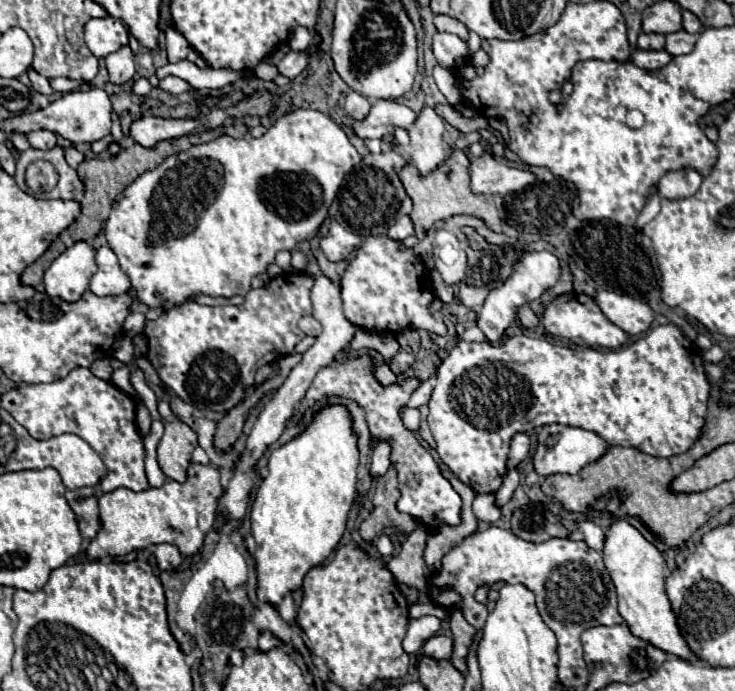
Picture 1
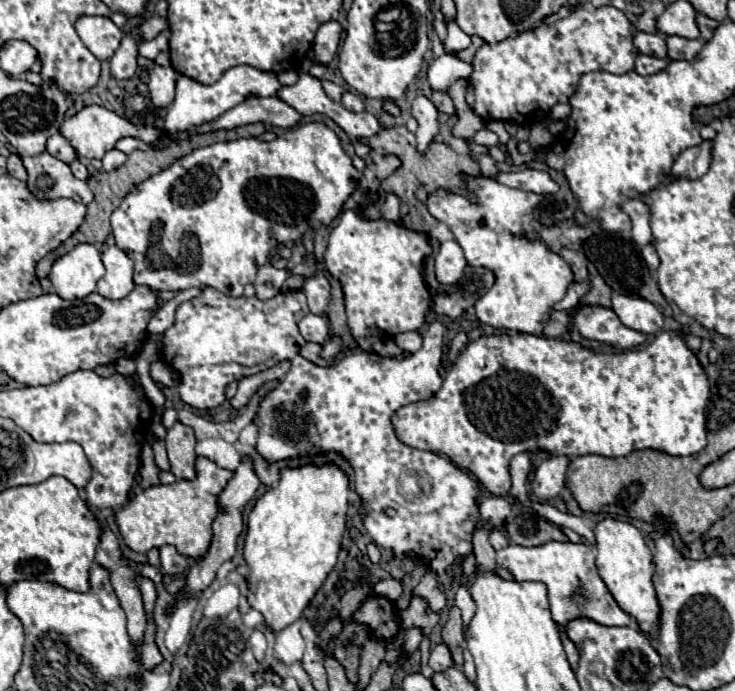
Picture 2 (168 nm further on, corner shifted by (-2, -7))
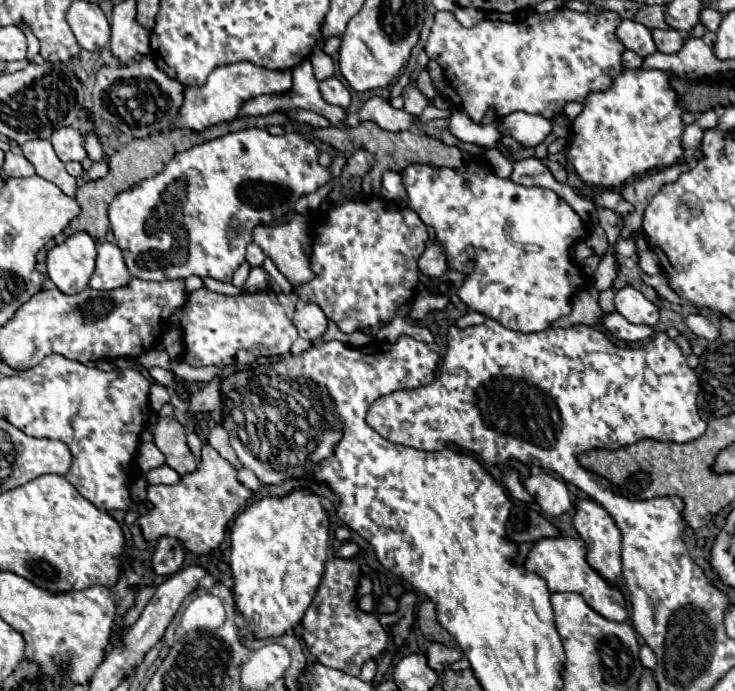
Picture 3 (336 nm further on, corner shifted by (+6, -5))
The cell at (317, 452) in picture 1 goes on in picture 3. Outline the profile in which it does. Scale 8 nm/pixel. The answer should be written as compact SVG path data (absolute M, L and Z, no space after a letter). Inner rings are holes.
M299 487L299 489L293 489L291 493L283 495L283 497L263 497L255 503L251 503L243 513L237 515L235 519L235 525L231 529L231 571L233 571L233 579L235 579L235 585L233 585L233 593L235 593L235 605L237 609L251 621L253 625L253 615L257 613L259 615L259 629L253 633L255 637L279 637L283 635L287 629L293 629L297 623L301 623L309 603L313 601L313 595L321 583L321 577L323 577L323 571L325 571L325 561L327 561L327 549L329 549L329 515L327 511L323 509L321 505L323 497L321 495L315 495L313 491L305 489L305 487Z

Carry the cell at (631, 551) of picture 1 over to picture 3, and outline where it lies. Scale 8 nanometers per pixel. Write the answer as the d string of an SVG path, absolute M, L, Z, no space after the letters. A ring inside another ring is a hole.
M581 499L577 501L577 513L573 517L573 525L581 539L587 545L587 561L605 577L605 581L613 581L613 585L619 585L621 581L621 529L615 525L613 517L593 499Z

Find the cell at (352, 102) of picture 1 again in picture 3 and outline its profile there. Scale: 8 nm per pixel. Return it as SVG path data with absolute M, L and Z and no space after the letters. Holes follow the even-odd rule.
M335 77L325 79L325 81L319 83L319 89L321 89L323 99L325 99L327 103L339 105L339 107L343 107L343 109L347 109L347 107L351 105L351 95L349 95L347 87L345 87L339 79L335 79Z

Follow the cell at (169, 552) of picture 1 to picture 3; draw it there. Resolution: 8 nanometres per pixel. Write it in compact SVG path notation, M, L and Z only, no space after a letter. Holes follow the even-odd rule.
M161 537L157 541L157 547L155 547L155 553L153 553L153 569L157 575L173 575L181 569L183 565L183 559L185 559L185 549L183 545L177 541L177 539L171 539L171 537Z

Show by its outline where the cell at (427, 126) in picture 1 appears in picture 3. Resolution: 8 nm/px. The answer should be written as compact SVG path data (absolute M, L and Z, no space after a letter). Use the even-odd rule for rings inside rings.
M409 85L403 93L403 99L405 99L405 105L403 105L403 111L411 113L411 115L421 115L423 109L429 105L429 99L419 93L419 89L415 85Z

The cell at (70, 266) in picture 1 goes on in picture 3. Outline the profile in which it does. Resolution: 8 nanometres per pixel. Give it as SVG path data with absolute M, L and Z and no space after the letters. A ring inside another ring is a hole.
M75 233L47 253L47 277L61 293L75 295L89 285L95 255L95 241L87 233Z

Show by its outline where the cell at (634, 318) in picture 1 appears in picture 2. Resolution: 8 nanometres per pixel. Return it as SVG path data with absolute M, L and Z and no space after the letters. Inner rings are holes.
M613 295L613 307L611 309L619 315L623 325L627 325L635 331L655 335L663 327L663 315L647 299Z

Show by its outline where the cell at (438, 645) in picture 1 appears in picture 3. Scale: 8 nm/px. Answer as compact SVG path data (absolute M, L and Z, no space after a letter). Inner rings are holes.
M431 643L425 655L427 655L427 665L437 673L441 673L447 665L453 665L455 661L461 659L461 653L457 649L449 649L441 643Z

